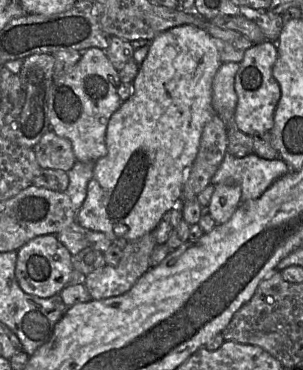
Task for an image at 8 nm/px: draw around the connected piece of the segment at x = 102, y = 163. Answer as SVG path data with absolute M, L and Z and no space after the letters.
M186 24L173 27L160 33L151 41L148 54L139 66L138 74L132 83L133 93L131 97L122 102L121 106L112 114L108 122L106 131L107 154L95 161L93 175L87 187L86 199L76 213L76 221L82 227L91 231L103 232L113 241L113 244L124 248L127 243L154 231L165 214L180 203L187 174L192 167L199 149L203 127L215 114L212 102L212 82L221 64L218 42L205 30L194 25Z

